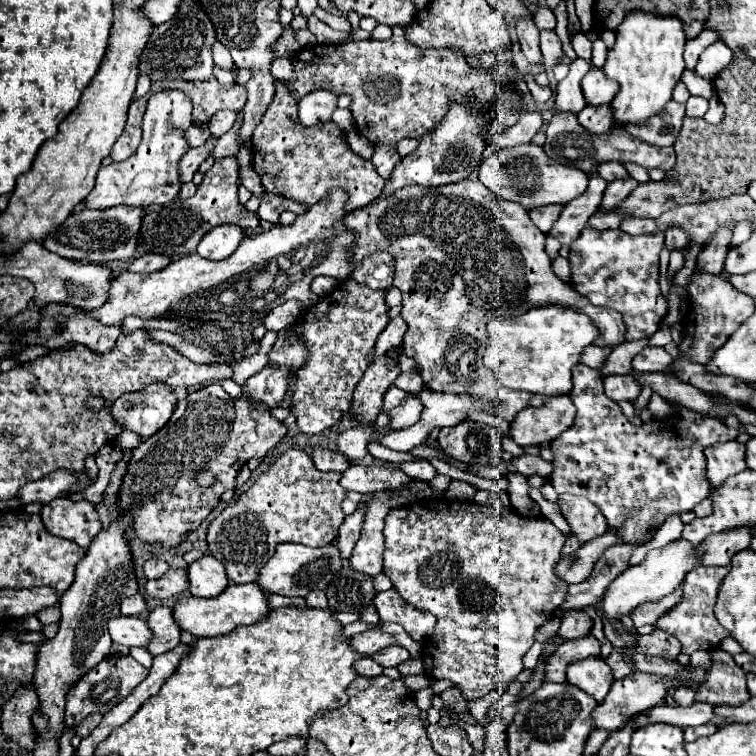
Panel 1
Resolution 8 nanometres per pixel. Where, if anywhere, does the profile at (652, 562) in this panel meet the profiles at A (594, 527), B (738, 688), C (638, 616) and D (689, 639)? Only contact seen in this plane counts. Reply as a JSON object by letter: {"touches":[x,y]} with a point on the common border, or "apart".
{"A":"apart","B":"apart","C":{"touches":[656,598]},"D":{"touches":[687,573]}}

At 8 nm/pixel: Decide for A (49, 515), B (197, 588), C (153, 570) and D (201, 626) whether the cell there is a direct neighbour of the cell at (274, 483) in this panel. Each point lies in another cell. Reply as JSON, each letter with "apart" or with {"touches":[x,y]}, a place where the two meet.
{"A":"apart","B":{"touches":[222,565]},"C":"apart","D":{"touches":[243,583]}}

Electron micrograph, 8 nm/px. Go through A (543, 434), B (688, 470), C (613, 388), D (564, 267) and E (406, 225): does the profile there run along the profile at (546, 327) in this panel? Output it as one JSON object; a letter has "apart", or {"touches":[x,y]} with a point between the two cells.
{"A":{"touches":[556,395]},"B":{"touches":[571,376]},"C":"apart","D":"apart","E":{"touches":[521,315]}}

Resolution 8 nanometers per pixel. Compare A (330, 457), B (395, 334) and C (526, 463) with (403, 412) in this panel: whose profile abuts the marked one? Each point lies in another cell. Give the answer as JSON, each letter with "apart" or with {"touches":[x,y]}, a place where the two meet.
{"A":"apart","B":"apart","C":"apart"}

